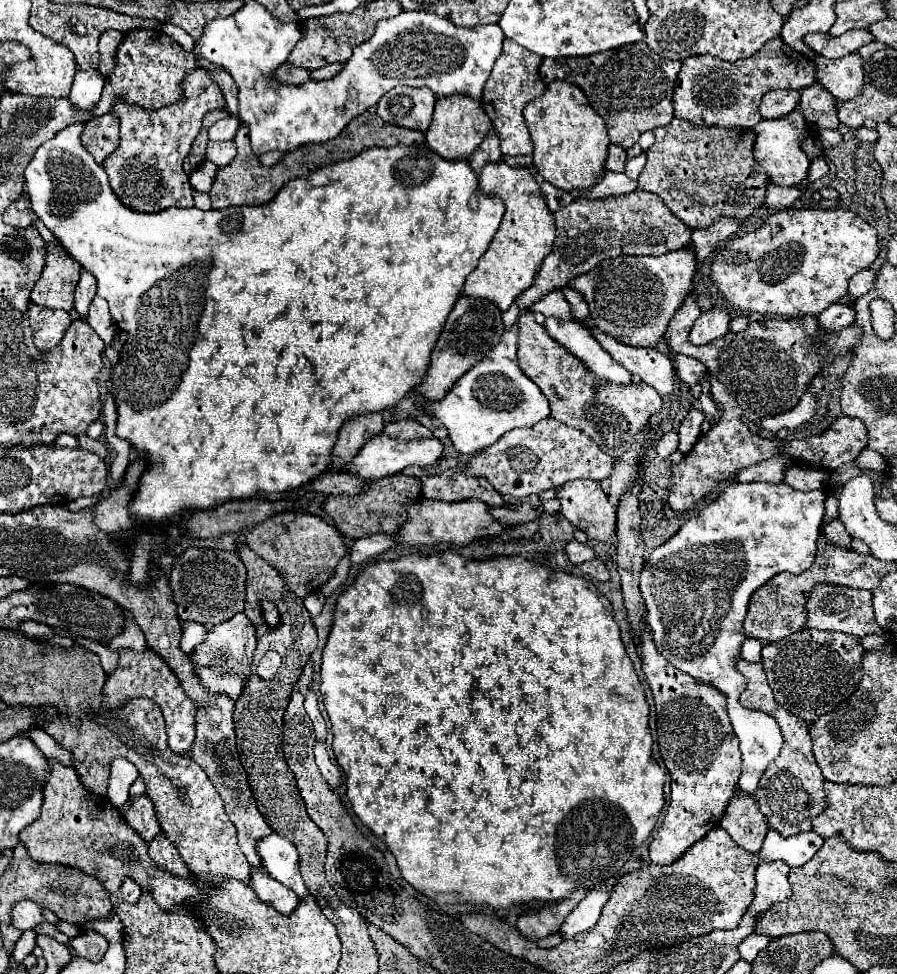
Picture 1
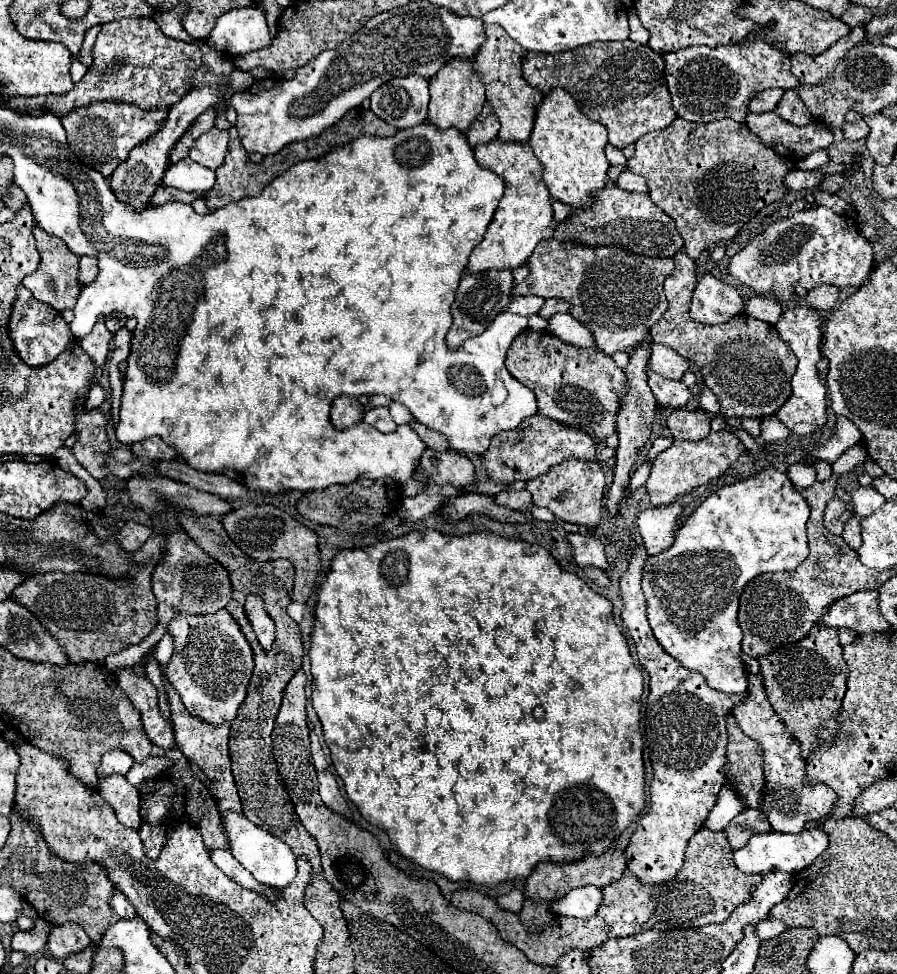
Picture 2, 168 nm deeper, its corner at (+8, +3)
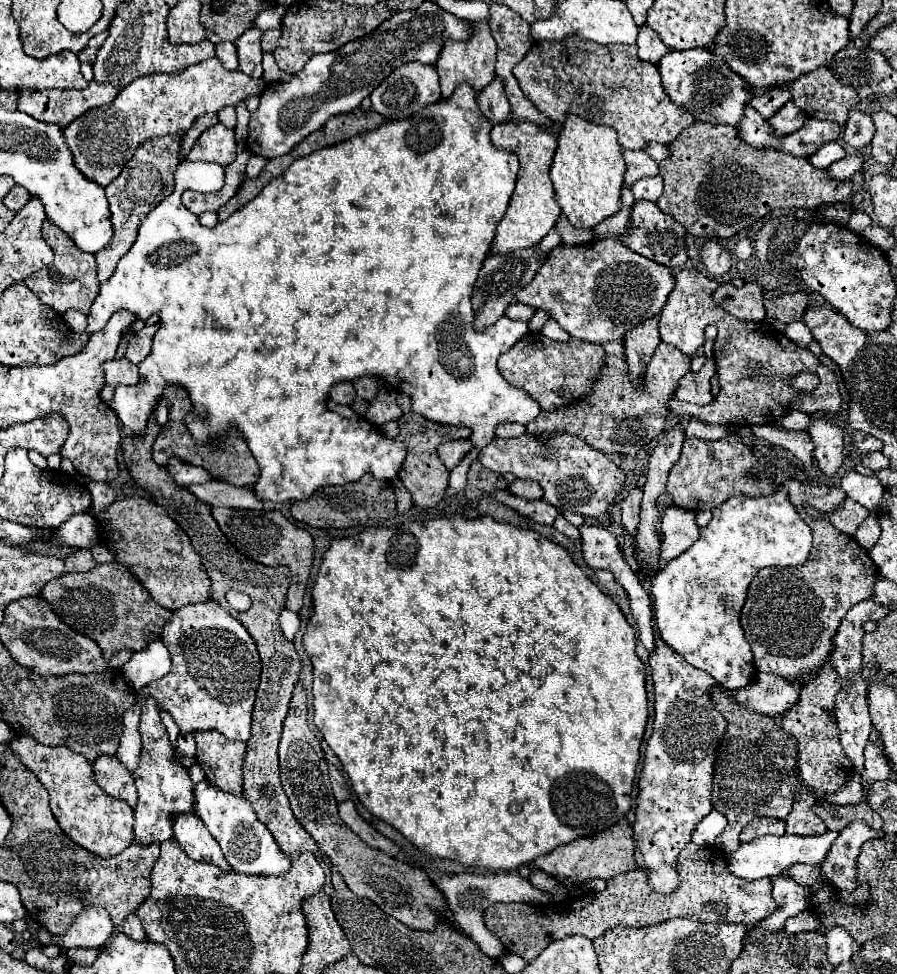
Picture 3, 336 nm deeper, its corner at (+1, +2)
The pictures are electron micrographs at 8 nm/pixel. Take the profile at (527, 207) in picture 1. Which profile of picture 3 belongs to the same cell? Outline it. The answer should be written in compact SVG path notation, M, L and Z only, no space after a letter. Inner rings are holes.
M501 123L491 129L491 143L495 149L509 151L519 159L519 173L517 173L517 187L509 201L509 207L503 219L497 225L495 239L491 243L491 255L507 255L511 251L521 251L529 247L537 247L539 241L555 227L561 209L555 203L553 183L549 179L549 167L553 161L553 153L557 147L557 137L543 127L531 123Z

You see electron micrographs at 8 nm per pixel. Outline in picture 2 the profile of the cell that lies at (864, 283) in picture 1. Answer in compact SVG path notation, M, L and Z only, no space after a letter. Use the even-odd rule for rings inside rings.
M816 286L806 292L806 302L814 310L832 310L836 300L838 300L838 288L836 286Z

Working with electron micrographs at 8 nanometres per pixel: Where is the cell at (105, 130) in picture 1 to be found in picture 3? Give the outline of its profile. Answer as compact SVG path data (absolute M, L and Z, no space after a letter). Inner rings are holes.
M207 59L201 61L197 65L191 65L187 69L183 69L181 73L157 73L157 75L145 75L135 79L131 85L127 85L125 89L121 89L121 93L115 97L113 103L109 103L105 109L103 107L95 107L89 109L87 113L83 113L81 117L77 117L75 121L71 121L65 129L65 141L67 147L71 149L73 157L75 157L75 167L91 181L107 187L123 169L123 165L127 161L131 161L135 149L139 145L143 145L145 141L153 139L153 137L163 137L163 135L171 135L171 133L185 133L197 117L205 115L205 113L219 113L225 105L237 105L239 101L245 101L257 93L261 93L267 87L267 83L263 79L251 79L249 75L241 73L241 71L229 71L221 65L219 59Z

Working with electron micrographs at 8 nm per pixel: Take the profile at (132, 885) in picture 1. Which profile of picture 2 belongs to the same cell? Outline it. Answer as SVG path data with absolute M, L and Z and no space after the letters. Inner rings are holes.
M116 892L114 896L112 896L112 908L114 908L114 912L122 918L122 920L134 920L136 918L136 912L134 912L134 908L132 908L132 904L128 902L128 898L122 894L122 892Z

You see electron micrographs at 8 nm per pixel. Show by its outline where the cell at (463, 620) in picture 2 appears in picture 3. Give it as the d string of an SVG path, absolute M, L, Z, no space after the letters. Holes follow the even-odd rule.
M491 517L431 519L425 523L409 523L395 531L393 529L367 529L357 539L335 539L323 555L323 563L321 563L317 581L313 585L313 617L303 635L303 647L309 653L311 663L313 663L313 707L315 707L313 721L319 727L319 731L323 733L323 737L329 743L329 747L333 749L333 753L339 757L345 773L349 775L349 779L353 783L353 791L357 793L363 807L371 815L375 815L381 821L395 827L421 853L427 853L429 857L435 857L435 859L451 859L465 867L481 867L481 869L491 869L491 871L519 869L521 865L527 865L527 863L535 861L537 857L551 853L559 845L567 845L575 839L603 833L605 829L619 823L629 813L629 809L633 805L631 793L633 793L633 779L637 773L637 763L639 763L639 747L641 747L647 717L649 717L647 691L645 691L645 665L637 657L635 645L637 645L635 631L627 623L621 609L573 563L573 559L561 545L555 545L541 535L535 535L535 531L517 529L509 523L497 523Z

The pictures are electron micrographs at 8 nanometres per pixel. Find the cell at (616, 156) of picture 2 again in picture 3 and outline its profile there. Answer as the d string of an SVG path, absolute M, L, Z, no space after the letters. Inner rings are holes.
M623 149L623 159L625 159L625 165L627 165L625 185L631 185L645 175L657 175L659 173L657 161L653 161L645 151Z

